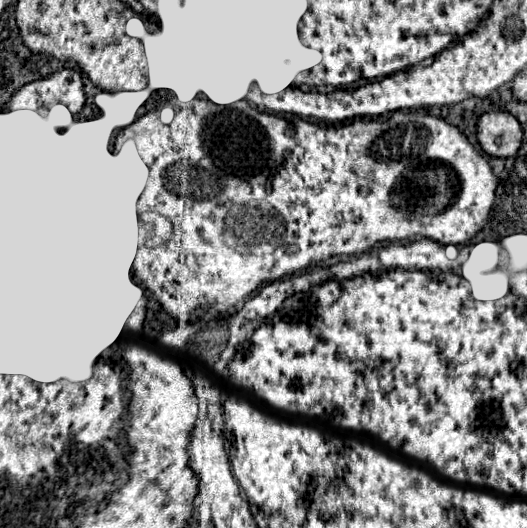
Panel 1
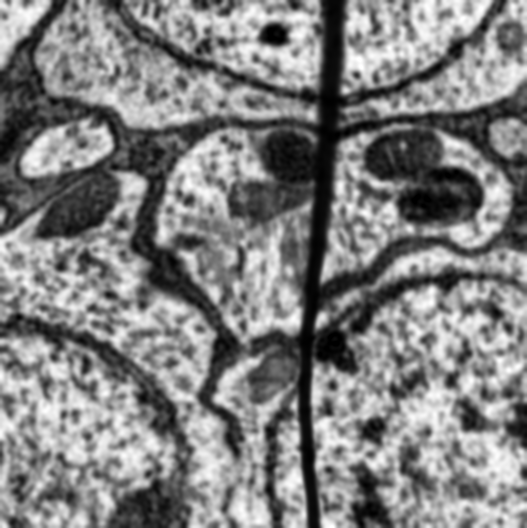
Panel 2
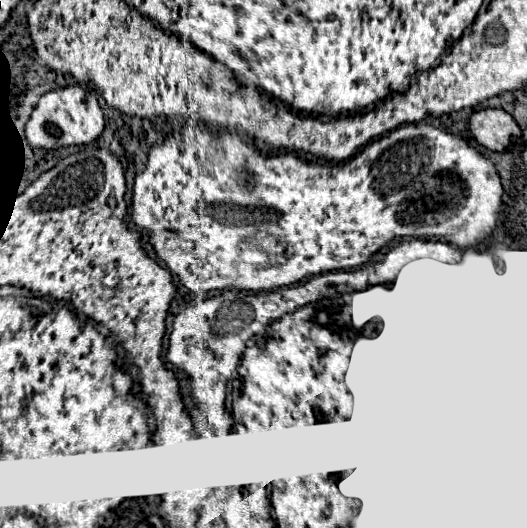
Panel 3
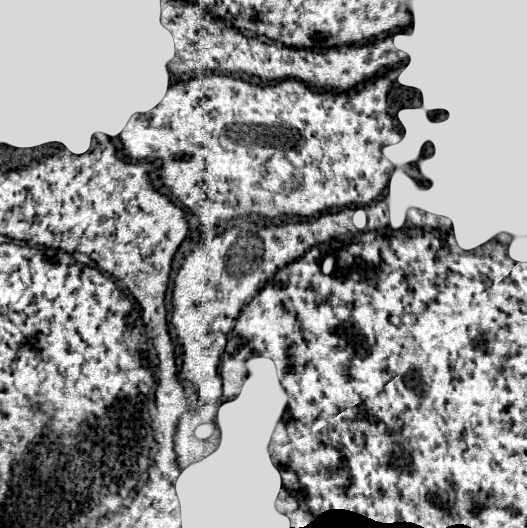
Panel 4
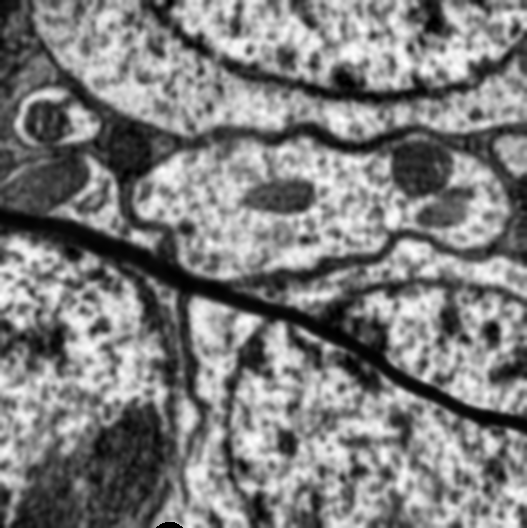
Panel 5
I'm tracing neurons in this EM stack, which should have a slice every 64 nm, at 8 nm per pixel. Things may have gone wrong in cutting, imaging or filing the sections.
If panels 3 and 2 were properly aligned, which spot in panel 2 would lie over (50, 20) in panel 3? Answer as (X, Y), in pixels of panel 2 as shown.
(53, 54)

